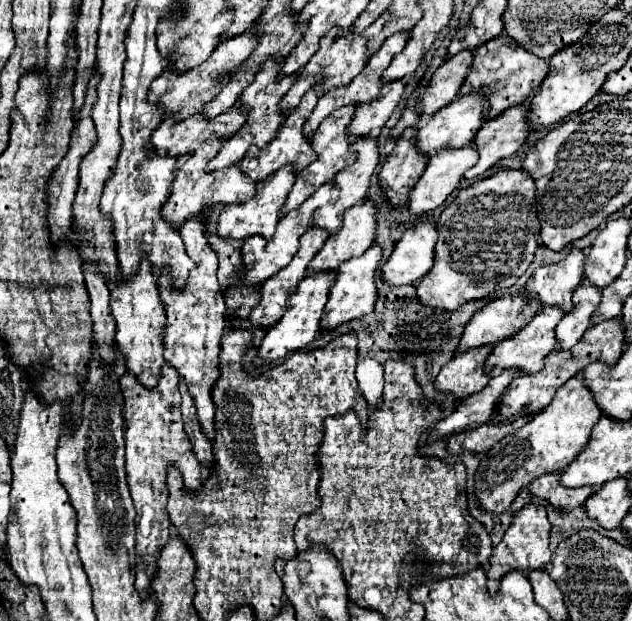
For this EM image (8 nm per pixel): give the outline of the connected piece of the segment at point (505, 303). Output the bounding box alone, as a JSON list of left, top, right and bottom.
[458,294,538,352]

